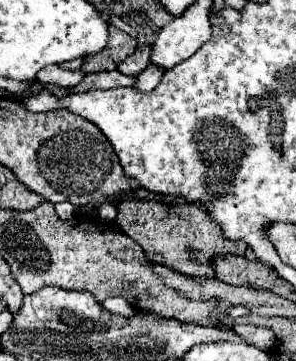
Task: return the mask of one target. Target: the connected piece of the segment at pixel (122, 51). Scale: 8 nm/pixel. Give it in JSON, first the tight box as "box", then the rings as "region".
{"box":[80,27,138,73],"region":[[[108,27],[108,33],[110,33],[110,41],[106,45],[106,49],[98,55],[92,55],[92,57],[84,57],[84,63],[80,67],[80,71],[84,73],[96,73],[96,71],[114,71],[128,55],[134,53],[138,41],[116,29],[116,27]]]}

